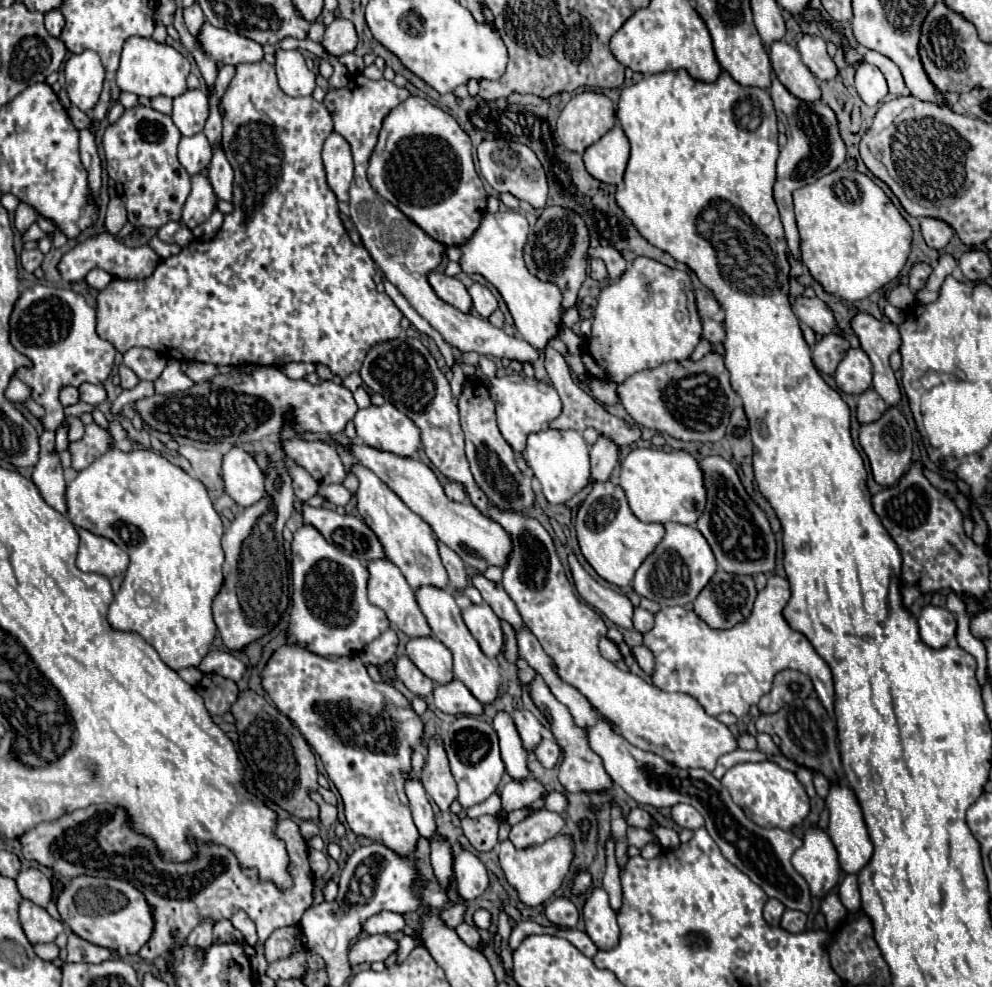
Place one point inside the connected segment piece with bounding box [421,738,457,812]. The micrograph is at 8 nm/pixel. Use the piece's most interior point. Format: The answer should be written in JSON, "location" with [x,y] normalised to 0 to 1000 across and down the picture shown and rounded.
{"location":[441,788]}

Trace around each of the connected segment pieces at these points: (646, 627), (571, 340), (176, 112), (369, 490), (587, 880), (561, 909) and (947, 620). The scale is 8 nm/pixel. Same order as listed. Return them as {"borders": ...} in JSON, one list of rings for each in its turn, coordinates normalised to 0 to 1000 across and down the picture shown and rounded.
{"borders":[[[[640,616],[640,622],[638,622],[638,632],[640,632],[640,638],[650,642],[658,636],[658,622],[654,618],[648,618],[648,616]]],[[[566,332],[566,344],[570,347],[570,351],[572,351],[572,357],[574,359],[584,359],[586,357],[586,349],[588,349],[588,340],[584,340],[584,338],[580,338],[576,332]]],[[[186,91],[186,95],[174,99],[172,120],[184,138],[195,138],[203,134],[209,118],[211,118],[211,105],[209,97],[203,91]]],[[[364,470],[356,472],[356,480],[362,484],[362,496],[360,496],[360,517],[366,525],[366,529],[380,541],[388,563],[404,578],[410,592],[416,598],[422,598],[424,594],[439,594],[439,596],[451,596],[453,584],[449,573],[445,571],[443,557],[441,557],[441,545],[434,533],[418,519],[410,515],[410,511],[396,498],[388,488],[384,488],[374,476],[370,476]]],[[[582,881],[582,883],[580,883],[580,890],[578,890],[576,904],[578,904],[580,908],[586,908],[586,906],[590,906],[594,900],[596,900],[596,886],[594,886],[592,881]]],[[[559,910],[549,916],[549,928],[555,936],[564,940],[580,940],[584,934],[584,924],[574,910]]],[[[932,614],[926,624],[926,642],[928,648],[939,657],[951,657],[957,648],[963,646],[965,628],[963,622],[955,616],[947,614]]]]}

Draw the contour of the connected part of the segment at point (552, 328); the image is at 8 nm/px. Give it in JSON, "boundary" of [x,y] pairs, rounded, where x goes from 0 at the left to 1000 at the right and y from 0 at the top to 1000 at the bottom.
{"boundary":[[[519,213],[489,217],[485,229],[479,233],[475,243],[465,249],[465,272],[469,278],[485,278],[489,280],[507,300],[513,316],[519,324],[521,336],[539,353],[547,355],[551,344],[564,338],[564,314],[566,314],[566,294],[555,286],[545,286],[533,278],[527,267],[527,249],[531,245],[533,225],[527,217]]]}

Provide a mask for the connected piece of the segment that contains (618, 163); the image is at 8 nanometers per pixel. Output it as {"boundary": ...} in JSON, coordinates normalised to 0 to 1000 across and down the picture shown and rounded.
{"boundary":[[[624,126],[618,128],[600,146],[596,146],[588,156],[588,164],[594,176],[604,184],[620,188],[628,184],[632,162],[634,162],[634,142]]]}

